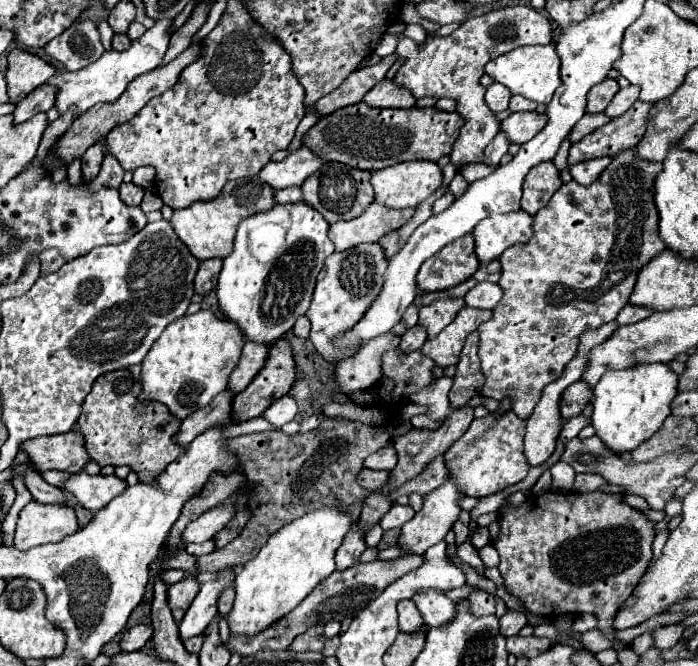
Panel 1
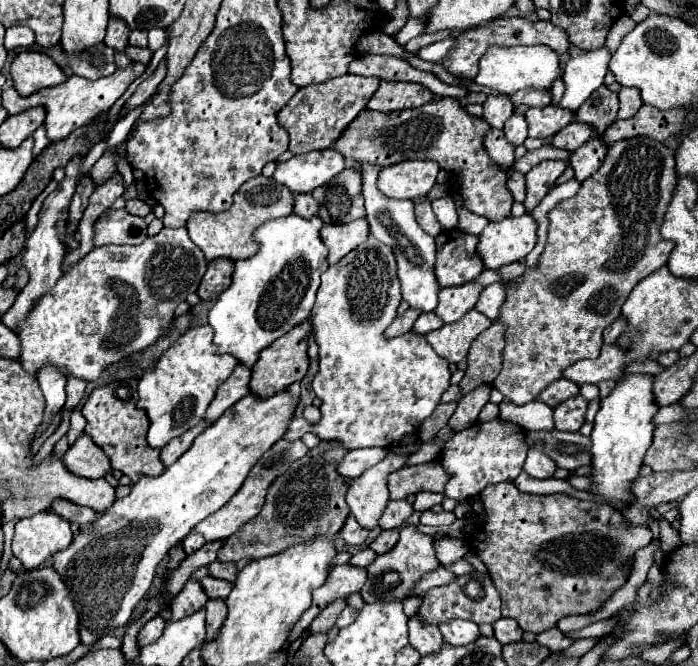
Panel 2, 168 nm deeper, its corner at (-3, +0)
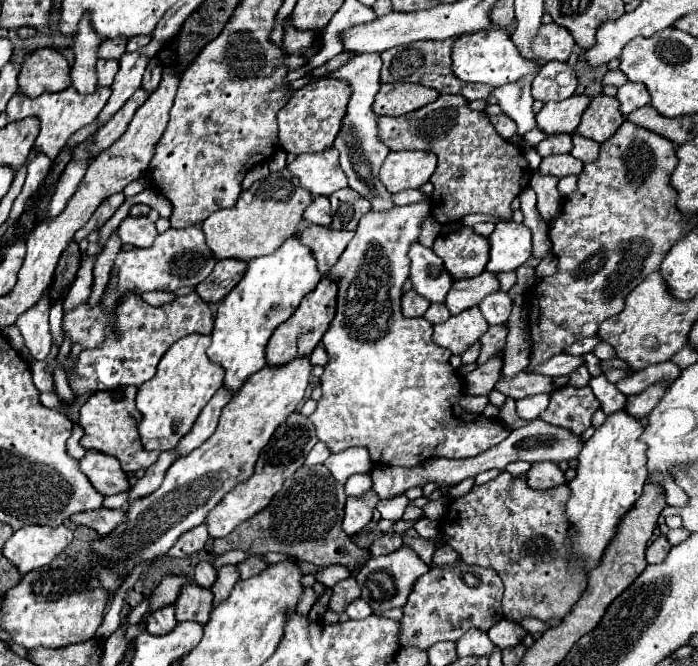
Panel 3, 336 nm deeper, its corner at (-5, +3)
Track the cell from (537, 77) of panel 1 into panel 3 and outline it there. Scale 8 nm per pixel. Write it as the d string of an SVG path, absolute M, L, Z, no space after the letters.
M484 29L478 33L462 35L458 41L454 41L452 49L452 71L458 79L462 81L474 81L474 83L484 83L490 87L500 87L506 83L520 81L526 75L538 73L538 69L544 63L530 61L520 55L518 47L512 43L510 35L506 29Z

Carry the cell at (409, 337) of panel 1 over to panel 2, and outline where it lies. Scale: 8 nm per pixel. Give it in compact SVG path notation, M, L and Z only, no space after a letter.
M422 312L420 316L418 316L418 320L416 320L416 324L414 324L414 332L416 334L428 334L428 332L432 332L432 330L438 330L440 326L444 326L444 322L434 314L434 312Z

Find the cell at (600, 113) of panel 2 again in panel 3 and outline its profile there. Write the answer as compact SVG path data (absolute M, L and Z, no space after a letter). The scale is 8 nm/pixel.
M600 93L586 107L576 131L598 143L604 143L606 139L610 139L616 133L616 129L622 123L624 123L624 115L620 113L618 99Z

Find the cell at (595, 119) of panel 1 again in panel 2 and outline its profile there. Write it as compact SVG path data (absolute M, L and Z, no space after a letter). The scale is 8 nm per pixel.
M572 122L568 124L566 128L562 128L552 140L550 144L554 148L562 148L562 150L568 150L568 152L574 152L576 148L580 148L588 138L594 136L594 130L586 124L580 124L580 122Z

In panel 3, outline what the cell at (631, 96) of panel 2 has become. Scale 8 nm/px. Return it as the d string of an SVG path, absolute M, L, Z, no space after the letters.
M628 81L626 85L618 87L616 99L620 101L620 111L622 111L622 115L626 117L626 115L632 113L634 109L640 109L640 107L648 105L650 95L648 95L648 91L646 91L646 87L644 87L642 83L632 83L632 81Z

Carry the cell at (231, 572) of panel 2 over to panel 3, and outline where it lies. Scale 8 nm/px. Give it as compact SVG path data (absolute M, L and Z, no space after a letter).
M252 555L252 557L248 557L246 561L238 563L236 567L238 567L240 579L250 579L250 577L258 575L258 573L260 573L260 571L266 567L266 563L264 563L264 559L262 559L262 557L258 557L258 555Z

